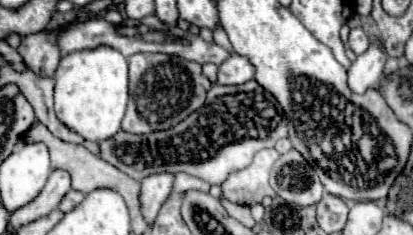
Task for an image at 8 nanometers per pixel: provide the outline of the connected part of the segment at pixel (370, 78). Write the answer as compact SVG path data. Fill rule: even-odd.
M370 45L366 53L358 55L348 71L348 87L354 93L364 93L370 87L376 87L380 81L380 75L384 71L386 55L380 47Z

